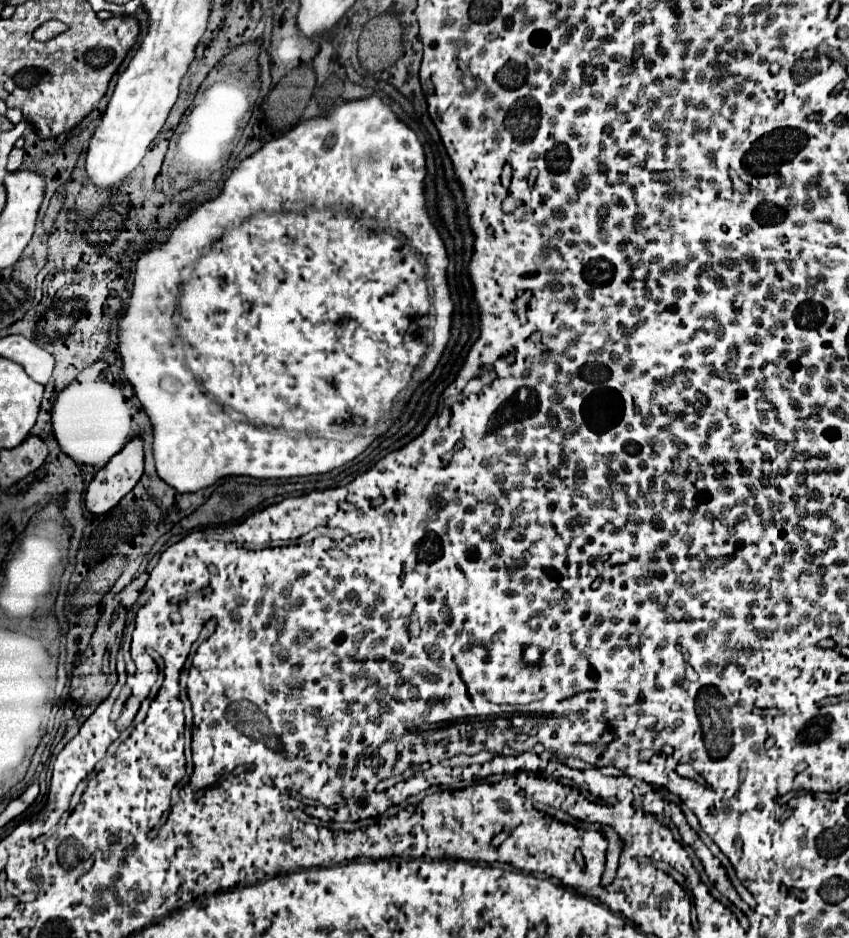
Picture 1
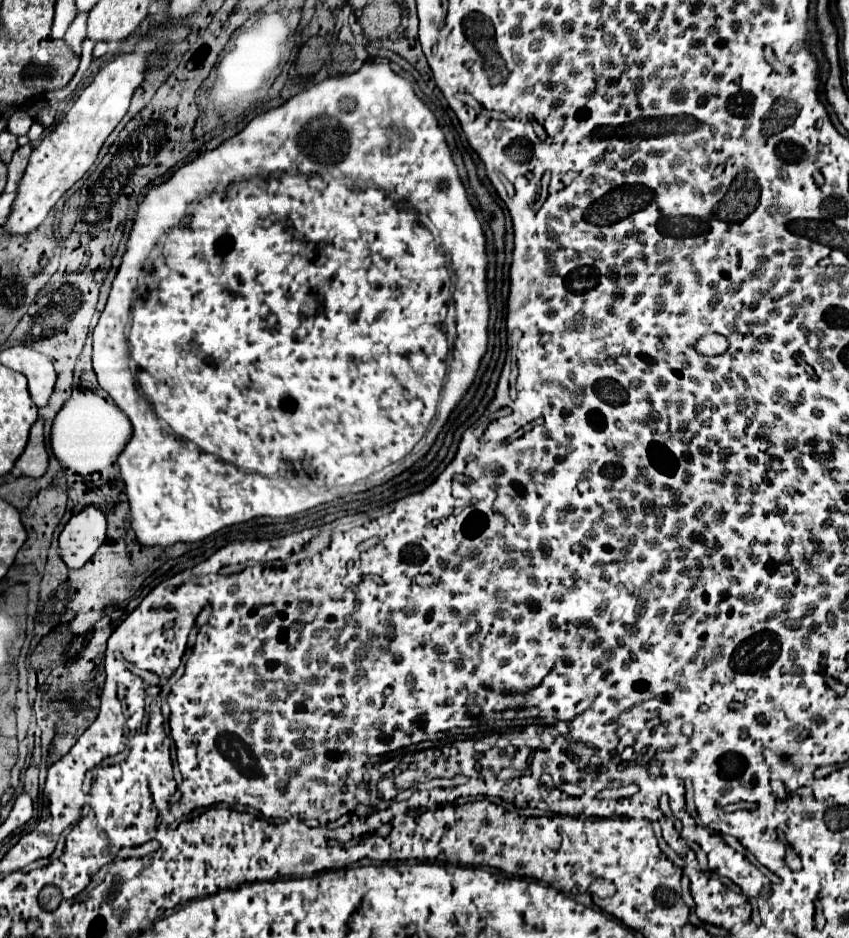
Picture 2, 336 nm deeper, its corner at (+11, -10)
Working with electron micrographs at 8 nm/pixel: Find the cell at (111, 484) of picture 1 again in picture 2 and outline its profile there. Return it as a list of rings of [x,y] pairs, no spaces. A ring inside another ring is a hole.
[[[95,505],[73,515],[59,535],[63,563],[69,569],[81,569],[105,541],[105,529],[105,513]]]

